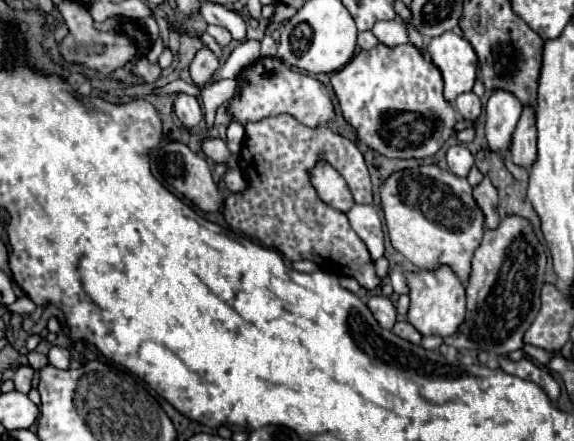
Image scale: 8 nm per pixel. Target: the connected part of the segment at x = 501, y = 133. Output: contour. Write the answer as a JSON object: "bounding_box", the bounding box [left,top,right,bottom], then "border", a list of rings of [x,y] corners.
{"bounding_box":[485,91,521,153],"border":[[[493,91],[485,107],[485,139],[491,151],[507,153],[509,139],[513,139],[513,127],[521,117],[521,103],[507,91]]]}

